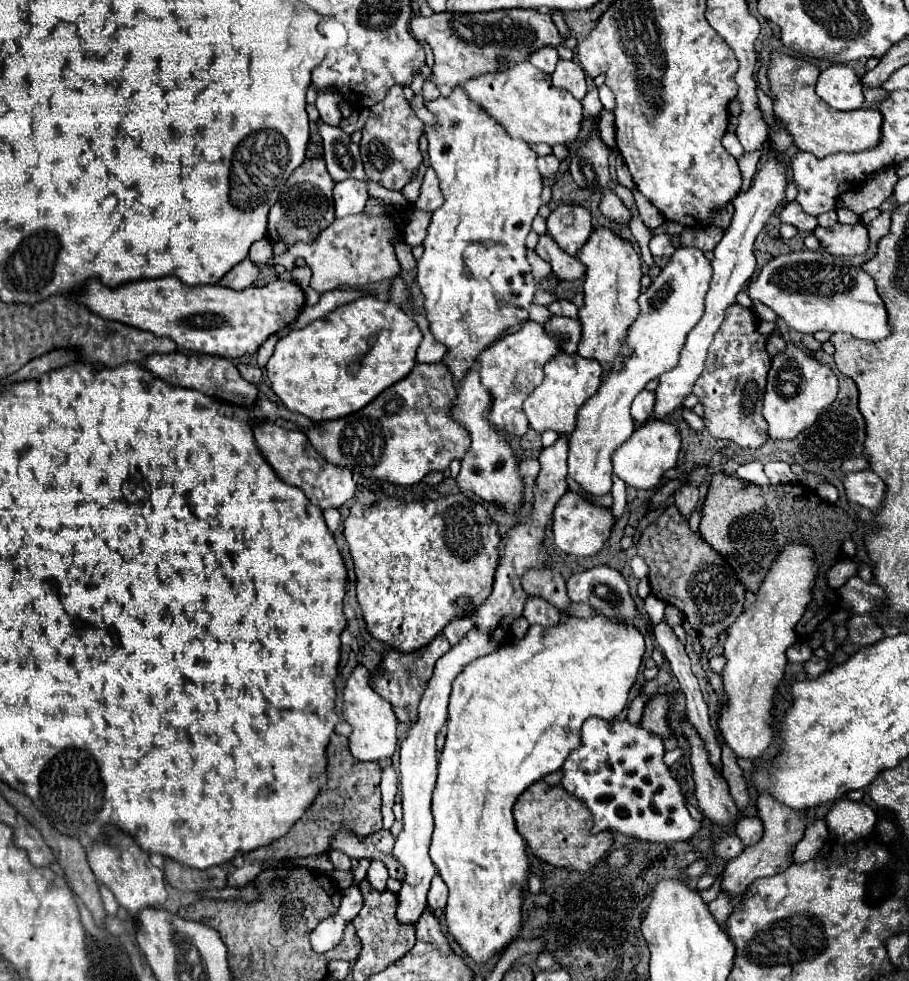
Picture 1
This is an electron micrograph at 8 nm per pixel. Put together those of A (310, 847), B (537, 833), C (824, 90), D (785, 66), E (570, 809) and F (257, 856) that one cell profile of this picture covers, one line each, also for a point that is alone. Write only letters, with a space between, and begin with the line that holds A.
A F
B E
C
D

